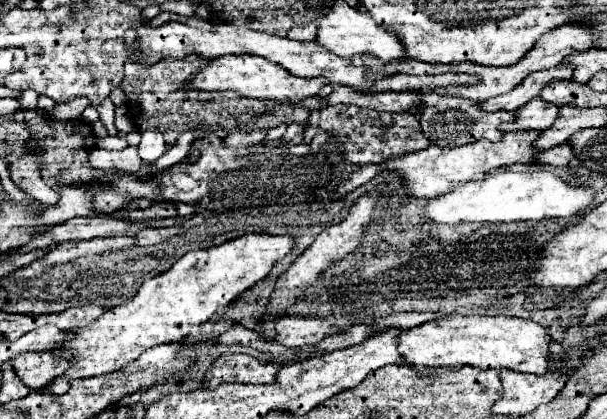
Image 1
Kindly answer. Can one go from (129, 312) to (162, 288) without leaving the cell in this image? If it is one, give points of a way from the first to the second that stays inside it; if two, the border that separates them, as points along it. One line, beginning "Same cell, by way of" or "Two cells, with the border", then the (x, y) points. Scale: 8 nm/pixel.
Same cell, by way of (145, 297)

